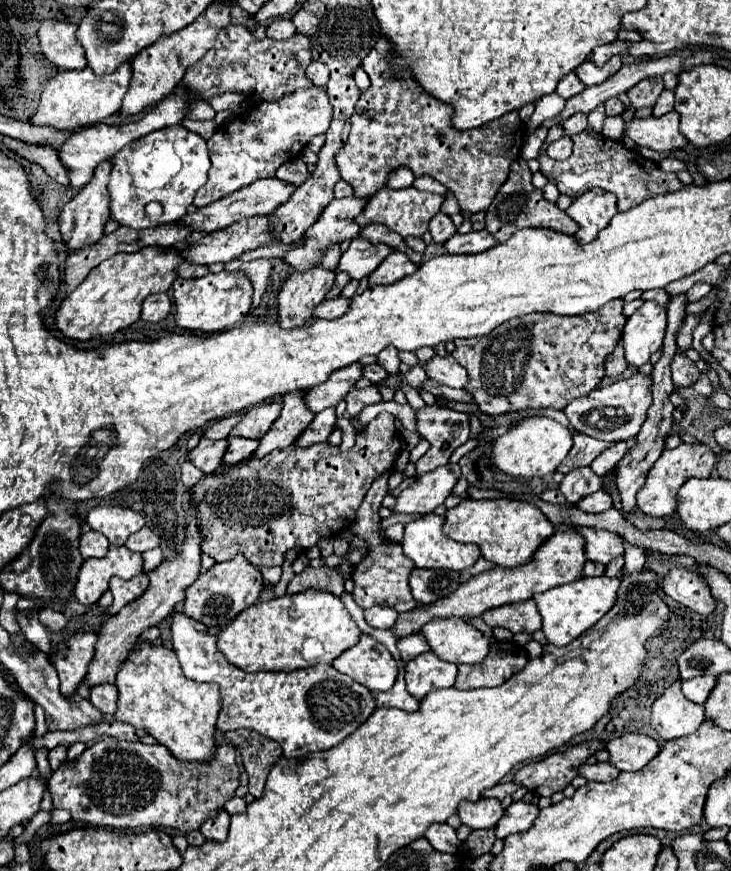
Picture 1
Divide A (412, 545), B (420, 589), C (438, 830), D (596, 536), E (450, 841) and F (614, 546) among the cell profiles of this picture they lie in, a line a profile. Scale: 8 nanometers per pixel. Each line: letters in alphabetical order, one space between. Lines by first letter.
A
B
C E
D F

